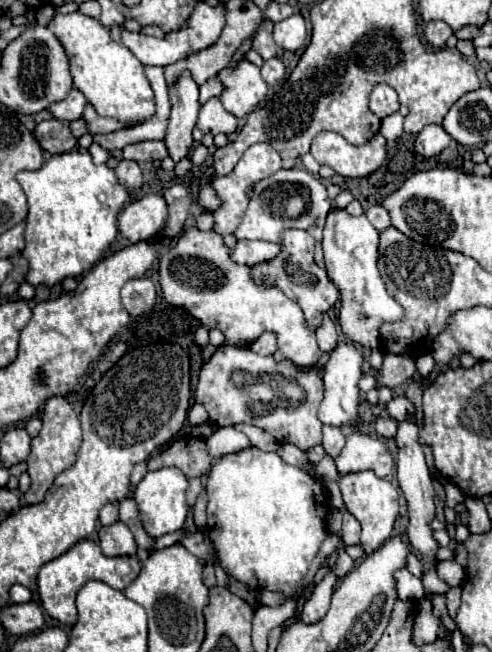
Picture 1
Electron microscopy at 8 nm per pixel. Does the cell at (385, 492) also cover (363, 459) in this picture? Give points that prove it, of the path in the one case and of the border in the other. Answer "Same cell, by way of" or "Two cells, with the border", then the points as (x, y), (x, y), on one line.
Two cells, with the border (339, 477), (345, 476), (349, 473), (371, 470), (376, 473), (376, 476), (385, 479), (390, 478)

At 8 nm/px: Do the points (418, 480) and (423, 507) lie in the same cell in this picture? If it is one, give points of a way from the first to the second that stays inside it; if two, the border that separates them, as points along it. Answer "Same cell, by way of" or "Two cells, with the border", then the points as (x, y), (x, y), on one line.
Same cell, by way of (422, 507)

